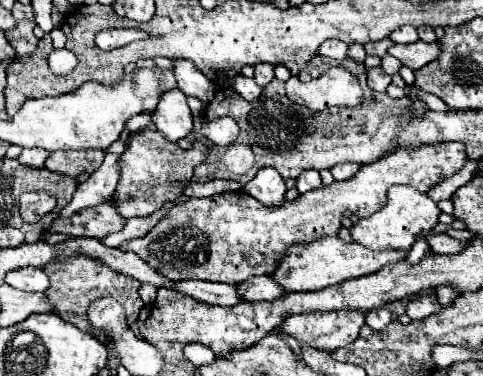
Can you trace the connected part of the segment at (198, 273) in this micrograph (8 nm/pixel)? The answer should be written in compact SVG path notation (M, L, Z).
M440 143L440 145L424 145L418 149L396 149L392 155L382 157L376 163L362 165L360 171L348 181L334 181L332 185L322 185L320 189L308 191L300 195L296 201L286 201L282 207L262 207L252 195L244 191L228 191L208 199L190 199L186 203L174 205L168 215L144 237L132 239L130 243L122 243L120 249L134 251L146 263L150 263L156 271L166 275L168 279L202 279L202 281L220 281L238 285L254 275L272 275L278 269L282 255L286 249L298 243L312 243L326 235L336 235L340 229L340 219L344 211L350 211L358 217L368 217L386 203L388 187L402 183L412 185L418 191L428 191L442 177L452 177L466 163L466 151L462 143Z

